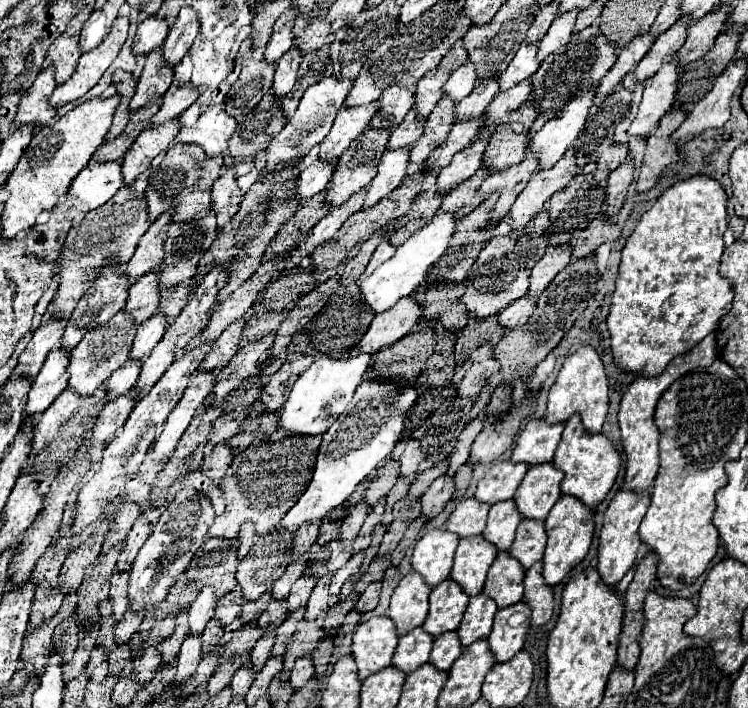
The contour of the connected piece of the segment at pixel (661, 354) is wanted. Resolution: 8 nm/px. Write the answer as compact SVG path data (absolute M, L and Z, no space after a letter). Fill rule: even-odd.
M692 175L666 187L654 201L652 209L642 215L634 233L622 249L620 273L612 293L608 315L608 331L612 337L612 355L618 367L626 371L642 371L640 375L654 377L664 371L668 361L692 349L710 331L718 329L720 319L732 307L732 285L728 277L720 277L720 257L724 251L724 231L728 229L726 191L708 175Z

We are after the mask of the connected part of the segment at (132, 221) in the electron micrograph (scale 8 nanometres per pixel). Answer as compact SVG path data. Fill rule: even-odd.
M122 187L100 209L88 211L88 215L84 215L84 219L70 229L64 241L66 249L62 249L62 253L56 259L54 277L58 277L58 289L46 317L50 315L54 319L58 317L68 319L78 299L90 289L92 281L96 281L96 277L100 275L100 265L104 265L108 257L120 257L120 265L126 263L132 257L140 237L146 233L148 227L150 223L146 215L146 199L142 193L136 193L132 187ZM96 239L98 239L98 245L96 245Z

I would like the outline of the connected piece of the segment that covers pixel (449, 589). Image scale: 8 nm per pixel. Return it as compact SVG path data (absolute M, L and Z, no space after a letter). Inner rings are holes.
M444 579L430 593L430 613L422 625L424 631L438 637L444 631L458 629L468 599L470 597L464 593L464 589L460 589L460 585L456 585L456 581Z

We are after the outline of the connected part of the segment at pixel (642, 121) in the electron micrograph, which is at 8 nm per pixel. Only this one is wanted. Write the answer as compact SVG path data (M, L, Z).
M670 61L660 67L660 71L646 81L644 97L640 101L640 111L628 129L628 135L646 137L656 131L656 125L664 113L670 111L676 95L678 73L682 71L678 61Z

